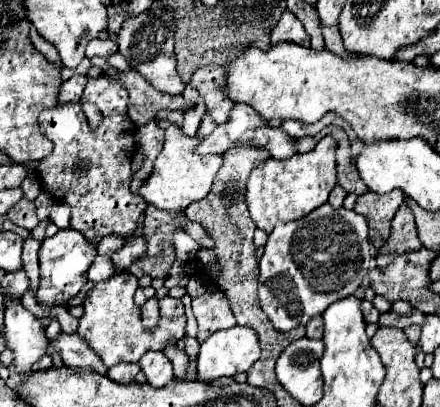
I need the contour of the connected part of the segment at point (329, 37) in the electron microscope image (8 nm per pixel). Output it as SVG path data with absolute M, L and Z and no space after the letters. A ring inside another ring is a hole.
M322 26L322 32L324 32L324 40L326 40L326 50L334 52L334 54L340 56L340 58L352 58L352 56L354 56L354 54L350 54L350 52L344 50L342 38L340 38L340 32L338 32L336 26L334 26L334 28Z

